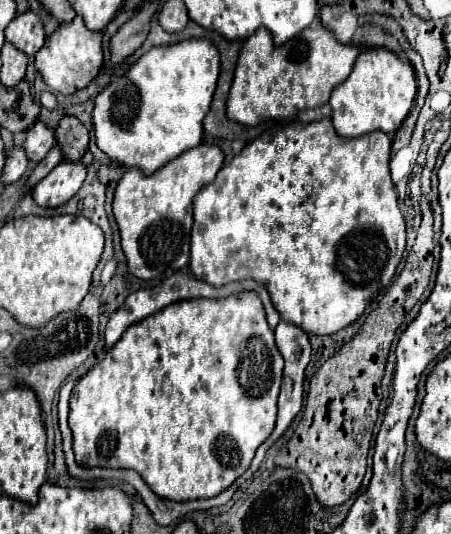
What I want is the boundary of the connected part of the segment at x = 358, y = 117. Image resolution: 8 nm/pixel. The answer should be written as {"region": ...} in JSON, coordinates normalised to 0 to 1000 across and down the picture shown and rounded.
{"region":[[[809,92],[796,99],[778,140],[738,167],[734,204],[738,238],[756,257],[800,257],[823,245],[871,249],[902,219],[925,178],[925,148],[911,118],[858,92]]]}

